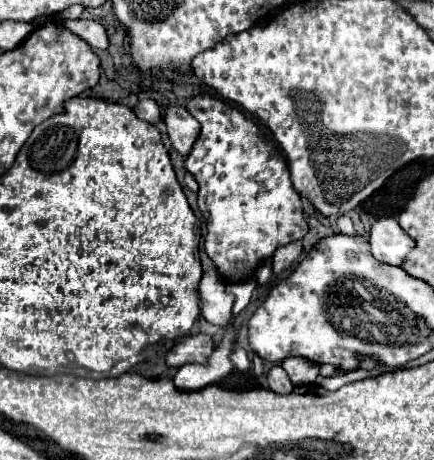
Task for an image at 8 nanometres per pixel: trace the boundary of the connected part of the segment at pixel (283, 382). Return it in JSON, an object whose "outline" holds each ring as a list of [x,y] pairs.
{"outline":[[[272,365],[272,369],[266,375],[266,383],[274,393],[280,393],[280,395],[286,395],[292,391],[292,381],[280,365]]]}

